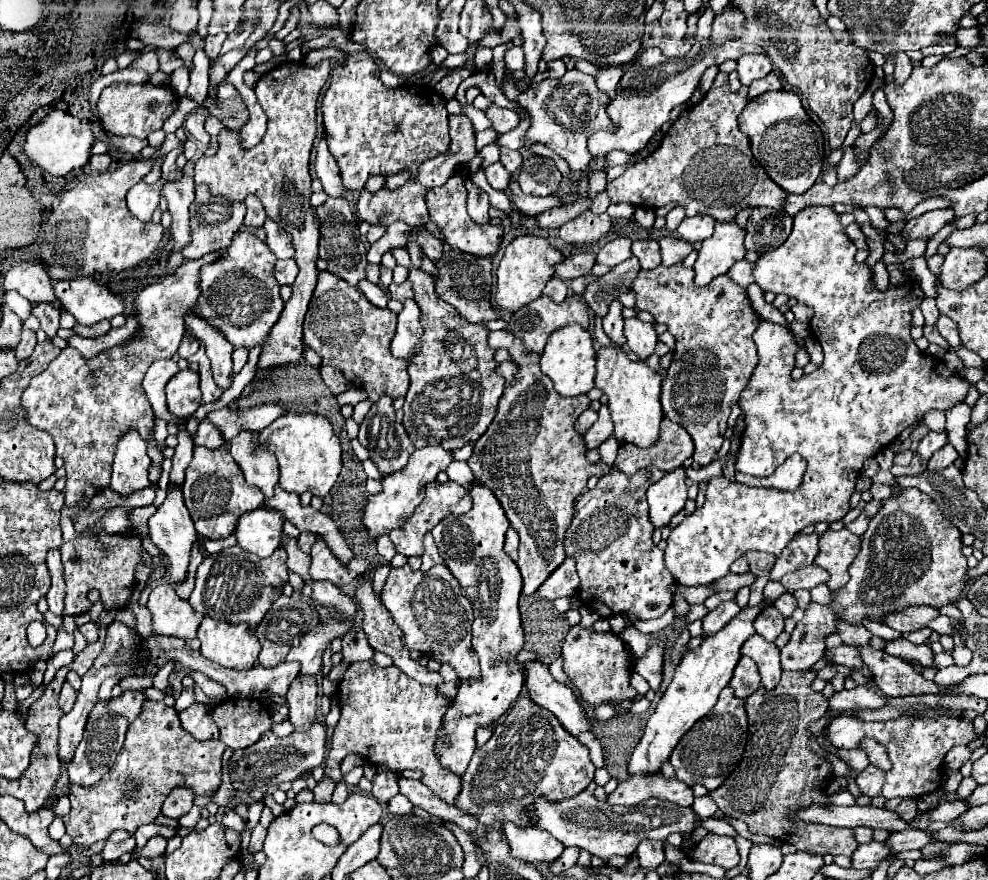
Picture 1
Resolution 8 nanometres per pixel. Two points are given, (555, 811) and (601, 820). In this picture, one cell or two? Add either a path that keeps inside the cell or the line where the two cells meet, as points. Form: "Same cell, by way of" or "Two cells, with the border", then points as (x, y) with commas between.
Same cell, by way of (578, 811)

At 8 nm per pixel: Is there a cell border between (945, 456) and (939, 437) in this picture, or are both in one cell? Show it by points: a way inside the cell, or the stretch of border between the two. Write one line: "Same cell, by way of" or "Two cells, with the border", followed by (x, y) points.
Two cells, with the border (927, 469), (930, 458), (934, 455), (934, 452), (937, 452), (940, 448), (943, 448), (947, 444), (947, 442)

